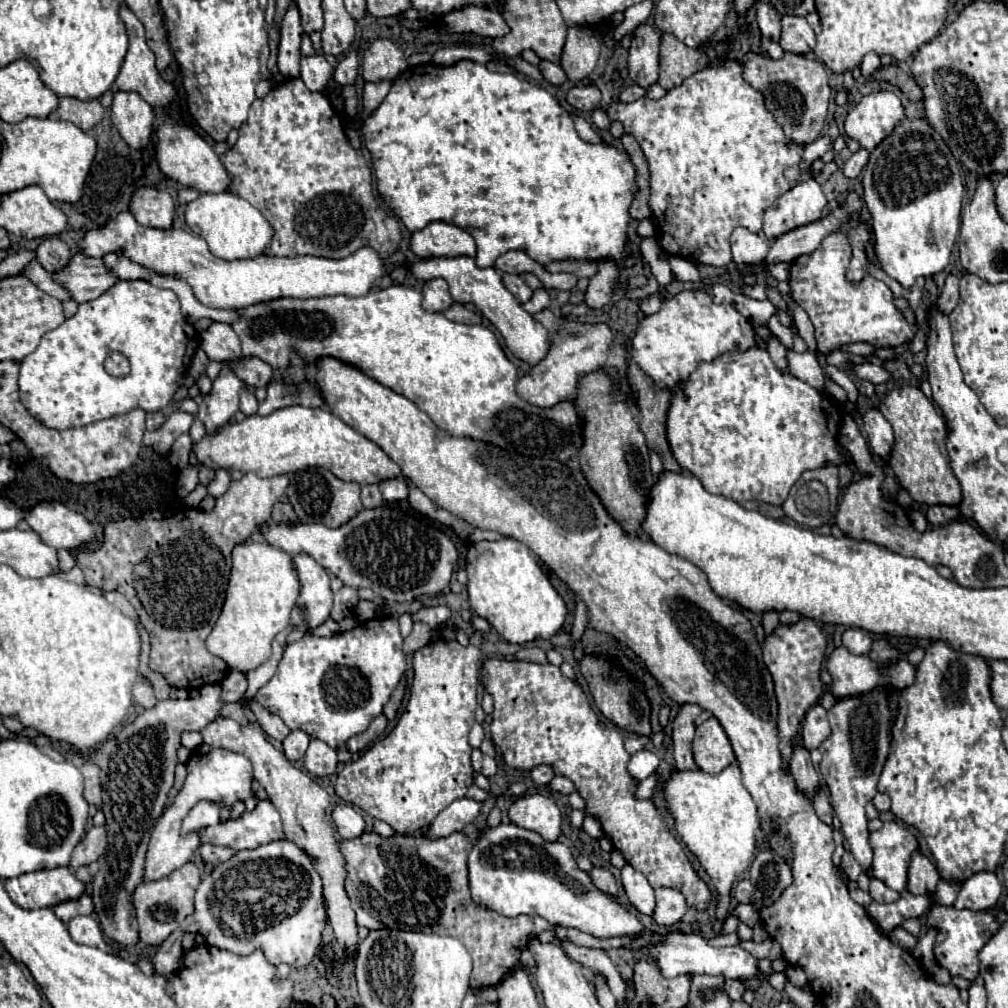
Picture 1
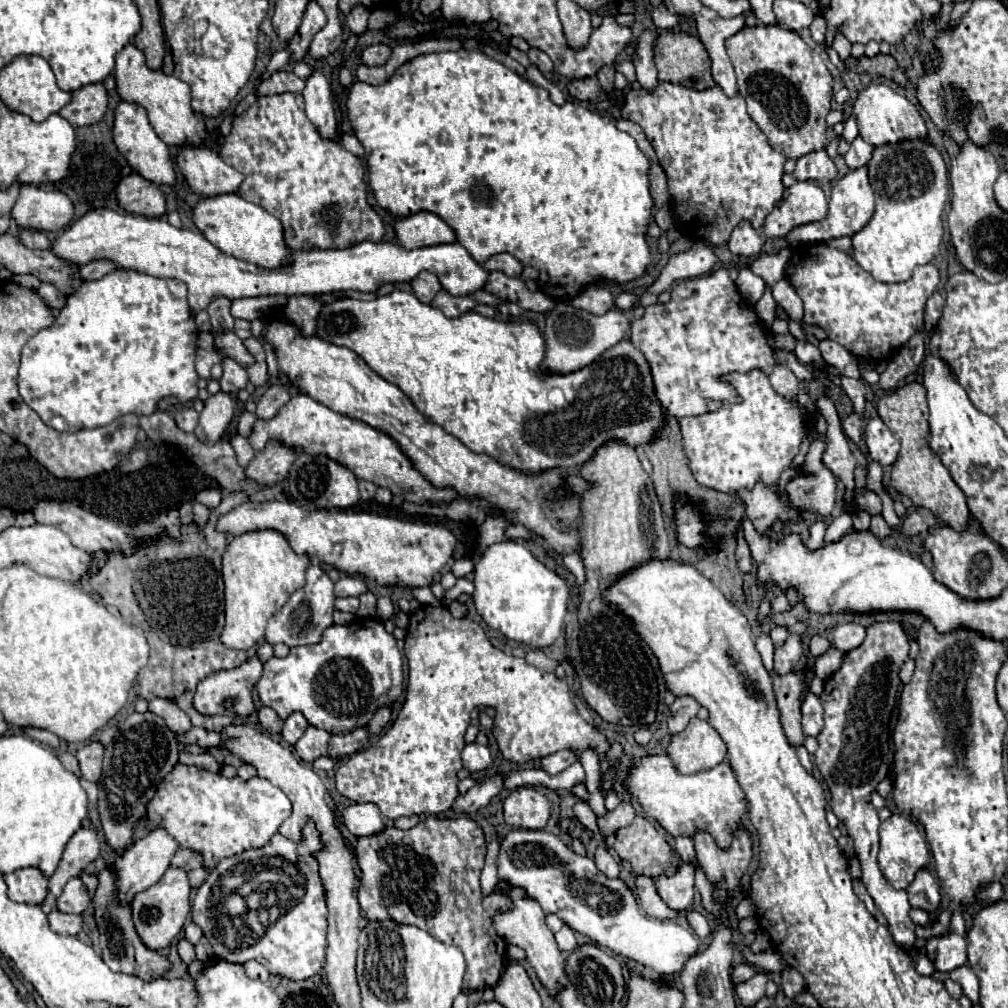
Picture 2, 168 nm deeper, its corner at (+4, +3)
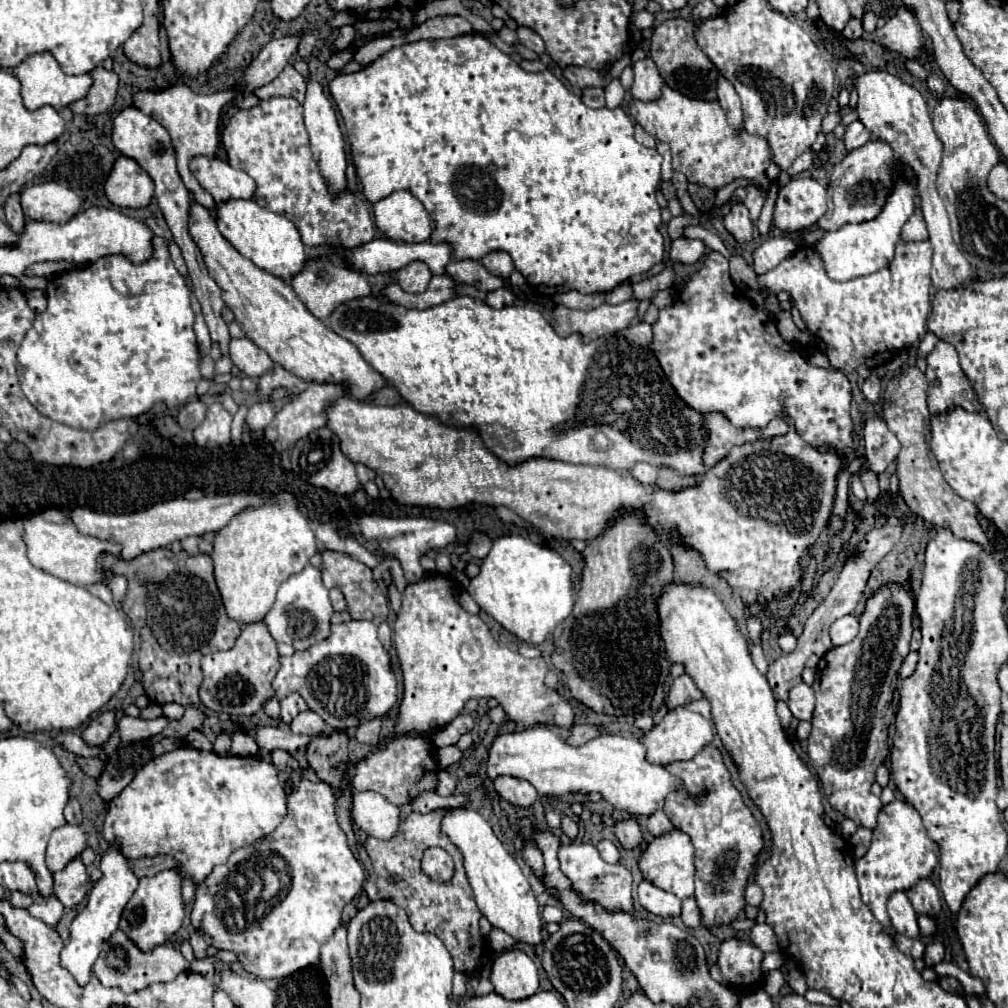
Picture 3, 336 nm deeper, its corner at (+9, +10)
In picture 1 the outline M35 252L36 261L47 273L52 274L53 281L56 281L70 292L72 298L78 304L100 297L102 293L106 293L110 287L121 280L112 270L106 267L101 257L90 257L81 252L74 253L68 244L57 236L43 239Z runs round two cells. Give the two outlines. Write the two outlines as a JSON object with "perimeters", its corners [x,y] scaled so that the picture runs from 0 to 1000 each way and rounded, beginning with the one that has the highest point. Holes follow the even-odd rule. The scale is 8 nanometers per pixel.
{"perimeters":[[[[57,234],[43,237],[35,250],[36,259],[50,272],[65,266],[73,252],[67,242]]],[[[74,250],[67,264],[52,274],[53,279],[65,286],[77,302],[99,295],[120,278],[105,265],[100,255],[89,255],[80,250]]]]}

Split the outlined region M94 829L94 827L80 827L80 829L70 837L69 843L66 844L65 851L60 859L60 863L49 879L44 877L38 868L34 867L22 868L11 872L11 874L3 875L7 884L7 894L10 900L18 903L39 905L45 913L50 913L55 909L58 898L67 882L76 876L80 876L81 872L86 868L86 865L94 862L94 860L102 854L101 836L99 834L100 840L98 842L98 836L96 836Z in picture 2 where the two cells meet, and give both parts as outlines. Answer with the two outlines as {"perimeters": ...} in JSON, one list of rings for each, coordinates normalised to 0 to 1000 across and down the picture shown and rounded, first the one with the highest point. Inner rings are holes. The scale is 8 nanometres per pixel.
{"perimeters":[[[[79,820],[79,822],[76,823],[71,830],[69,830],[68,836],[65,837],[64,844],[60,852],[60,856],[58,857],[54,867],[52,867],[49,871],[49,881],[46,886],[46,892],[39,898],[45,906],[50,906],[53,902],[55,902],[58,891],[60,890],[60,887],[66,875],[75,869],[79,869],[80,865],[82,865],[85,861],[85,858],[89,855],[93,855],[93,853],[101,847],[100,829],[98,827],[99,833],[97,835],[97,829],[95,829],[93,822],[93,820]]],[[[28,860],[3,868],[7,887],[13,895],[40,898],[46,892],[49,872],[38,861]]]]}

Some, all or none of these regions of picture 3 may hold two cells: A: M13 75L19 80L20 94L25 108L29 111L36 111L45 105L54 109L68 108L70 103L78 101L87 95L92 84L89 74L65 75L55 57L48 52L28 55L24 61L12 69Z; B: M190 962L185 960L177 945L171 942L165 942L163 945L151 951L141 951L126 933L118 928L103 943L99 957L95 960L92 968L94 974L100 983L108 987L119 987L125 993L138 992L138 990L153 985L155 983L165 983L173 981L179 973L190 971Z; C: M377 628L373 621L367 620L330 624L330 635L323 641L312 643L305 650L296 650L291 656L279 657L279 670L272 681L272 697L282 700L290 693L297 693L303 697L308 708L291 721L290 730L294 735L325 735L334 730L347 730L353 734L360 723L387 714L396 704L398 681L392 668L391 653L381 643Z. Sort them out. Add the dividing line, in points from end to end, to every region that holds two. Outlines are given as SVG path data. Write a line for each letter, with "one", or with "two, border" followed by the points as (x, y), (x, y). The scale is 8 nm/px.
A: one
B: one
C: two, border (308, 710), (313, 710), (331, 730)

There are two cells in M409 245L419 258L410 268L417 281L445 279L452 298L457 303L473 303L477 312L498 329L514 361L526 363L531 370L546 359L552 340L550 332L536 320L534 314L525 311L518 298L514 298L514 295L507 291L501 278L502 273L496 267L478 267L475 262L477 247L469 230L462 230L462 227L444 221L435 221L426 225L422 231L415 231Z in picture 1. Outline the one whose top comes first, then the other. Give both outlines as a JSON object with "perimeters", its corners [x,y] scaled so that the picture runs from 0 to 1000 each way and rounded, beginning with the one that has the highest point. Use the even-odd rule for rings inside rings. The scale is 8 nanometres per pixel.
{"perimeters":[[[[440,219],[426,221],[419,229],[412,229],[406,243],[416,258],[473,253],[471,237],[465,228]]],[[[455,254],[415,258],[407,267],[414,279],[441,277],[448,296],[453,301],[469,301],[473,310],[494,326],[510,358],[522,360],[527,367],[544,353],[548,337],[546,329],[536,318],[532,317],[530,312],[521,309],[514,296],[510,296],[510,293],[503,289],[497,276],[498,271],[492,265],[474,265],[471,256]]]]}

